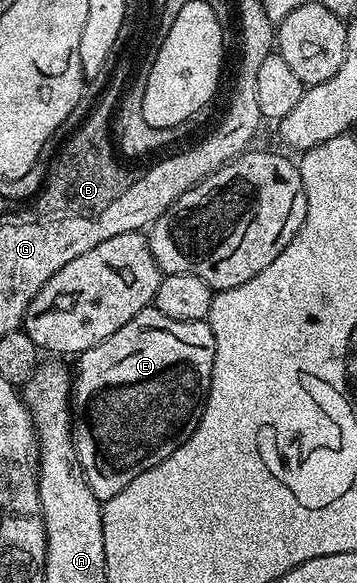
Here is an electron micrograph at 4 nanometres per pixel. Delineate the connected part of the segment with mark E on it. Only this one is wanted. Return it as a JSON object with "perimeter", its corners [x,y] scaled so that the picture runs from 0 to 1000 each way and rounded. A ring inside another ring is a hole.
{"perimeter":[[[429,523],[409,527],[392,537],[381,537],[381,544],[370,544],[370,551],[359,551],[359,557],[336,557],[336,564],[325,564],[325,571],[314,571],[314,578],[280,585],[280,592],[269,592],[238,602],[232,609],[216,611],[218,636],[213,630],[213,642],[202,650],[202,684],[216,703],[218,698],[230,703],[230,714],[221,719],[216,714],[202,732],[207,775],[218,784],[218,796],[230,801],[230,816],[246,825],[246,832],[269,854],[294,859],[325,852],[325,846],[336,846],[336,839],[347,839],[347,832],[359,832],[359,825],[392,818],[392,811],[426,804],[426,798],[448,798],[448,791],[459,791],[459,784],[471,784],[501,763],[527,756],[527,750],[560,722],[569,698],[577,696],[577,676],[588,671],[588,655],[594,654],[594,619],[602,612],[605,578],[594,578],[585,552],[482,551],[482,544],[459,544]]]}

